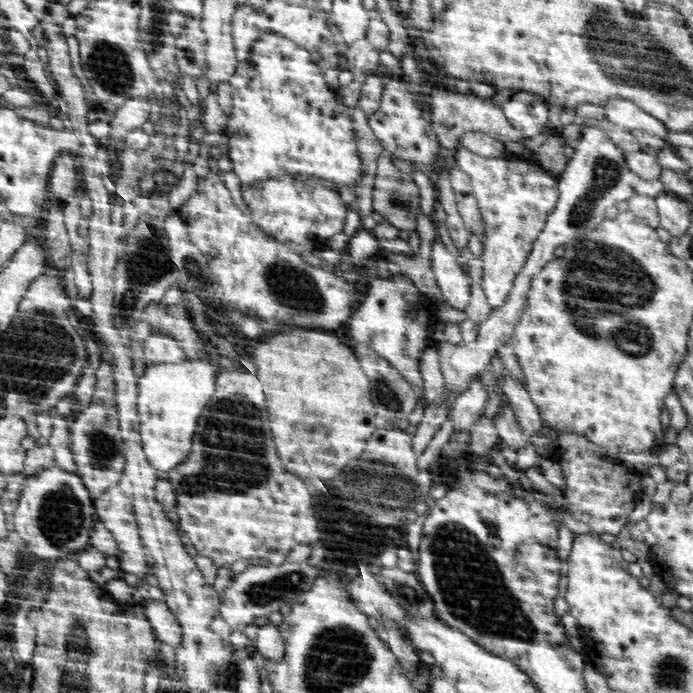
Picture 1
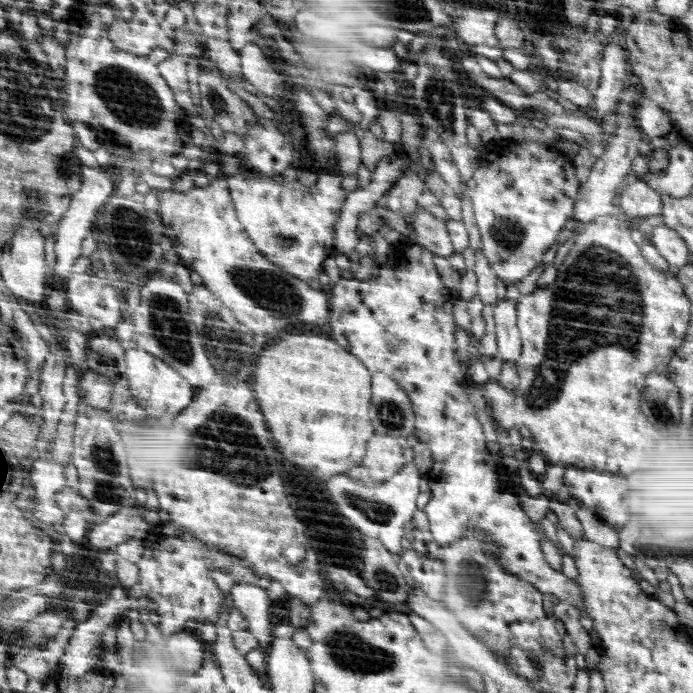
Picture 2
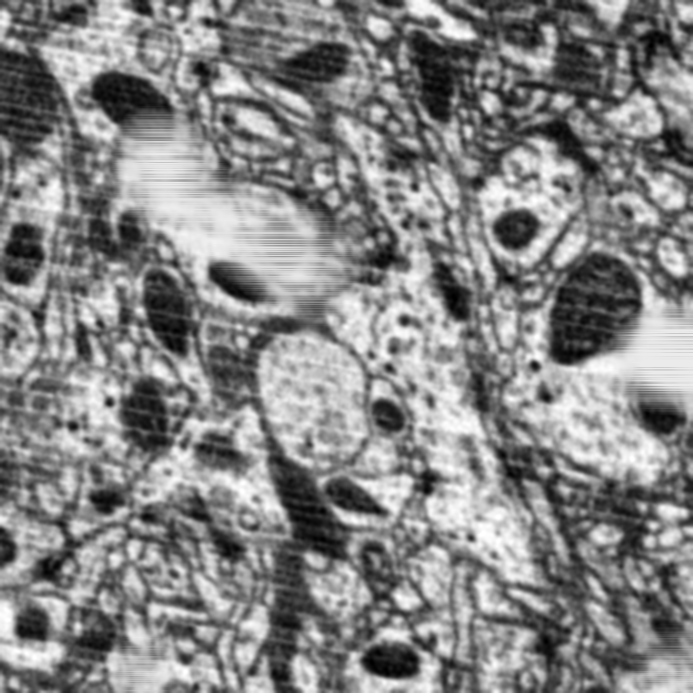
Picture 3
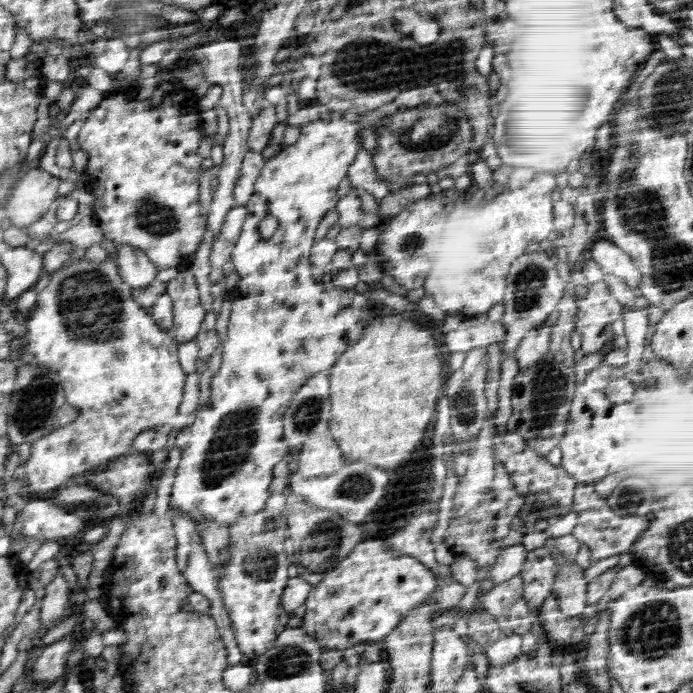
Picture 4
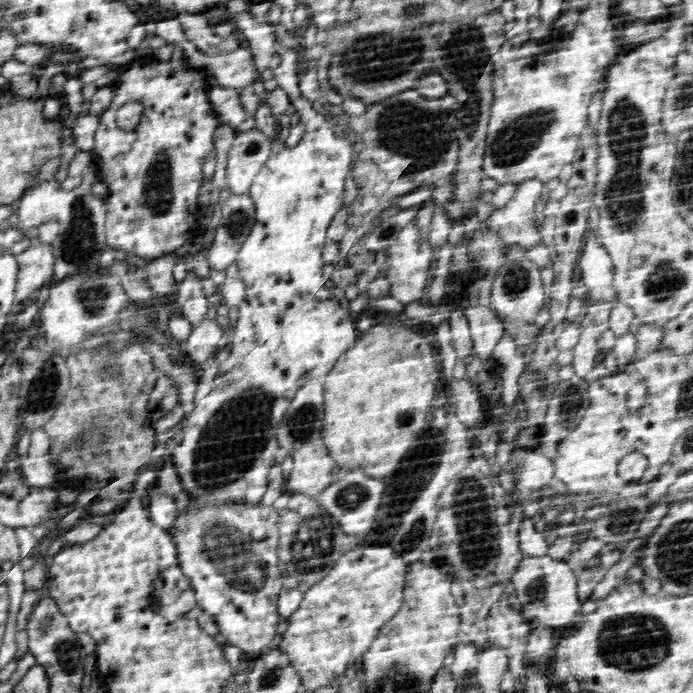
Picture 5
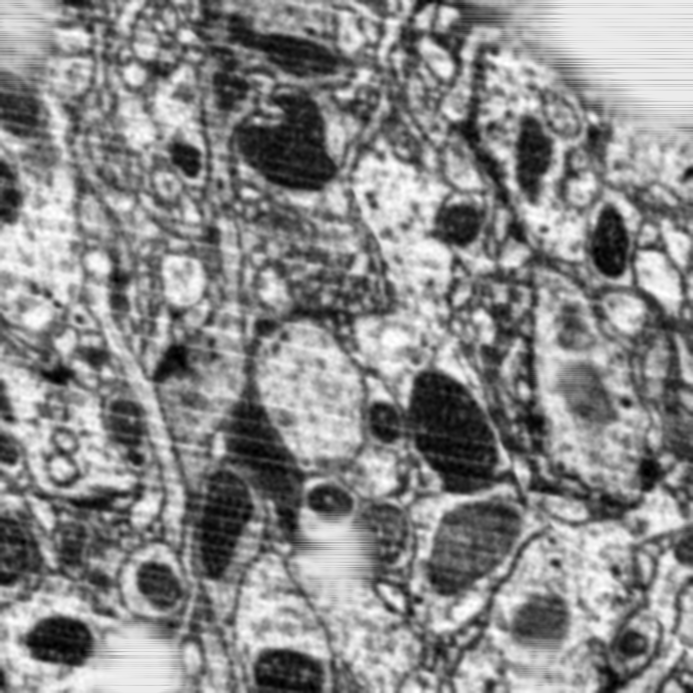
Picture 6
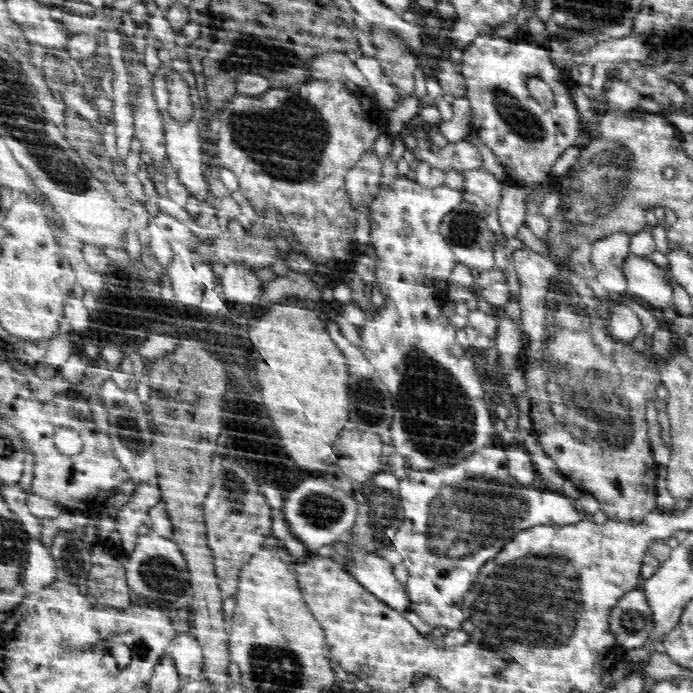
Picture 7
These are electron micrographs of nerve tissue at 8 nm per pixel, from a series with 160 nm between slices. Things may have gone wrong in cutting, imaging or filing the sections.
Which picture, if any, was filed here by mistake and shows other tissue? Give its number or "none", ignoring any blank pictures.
none

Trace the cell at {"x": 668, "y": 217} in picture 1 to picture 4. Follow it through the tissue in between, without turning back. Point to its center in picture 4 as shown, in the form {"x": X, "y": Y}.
{"x": 23, "y": 266}

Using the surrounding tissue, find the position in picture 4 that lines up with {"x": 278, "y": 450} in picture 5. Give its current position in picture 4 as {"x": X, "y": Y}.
{"x": 287, "y": 441}

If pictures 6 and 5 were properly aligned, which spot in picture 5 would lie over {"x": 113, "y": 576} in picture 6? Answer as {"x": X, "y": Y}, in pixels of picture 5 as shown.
{"x": 577, "y": 576}

